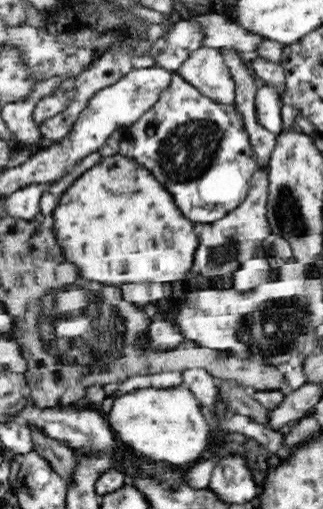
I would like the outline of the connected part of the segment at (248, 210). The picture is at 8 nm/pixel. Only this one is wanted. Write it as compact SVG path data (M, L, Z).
M267 168L255 171L251 177L251 187L247 197L238 208L231 210L216 222L196 226L200 246L196 250L194 266L203 286L222 287L221 281L232 278L232 270L235 270L237 265L250 258L266 256L261 243L271 233L270 230L268 231L270 226L266 218L269 194L268 172Z

